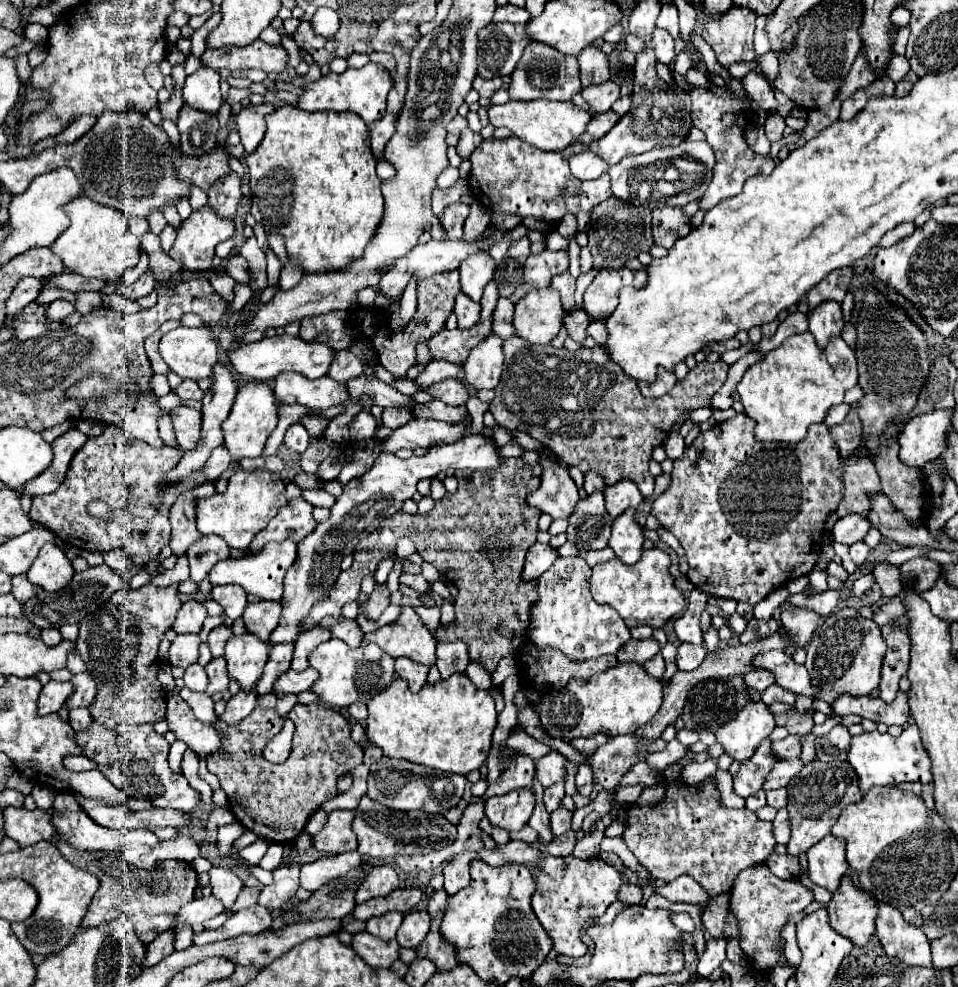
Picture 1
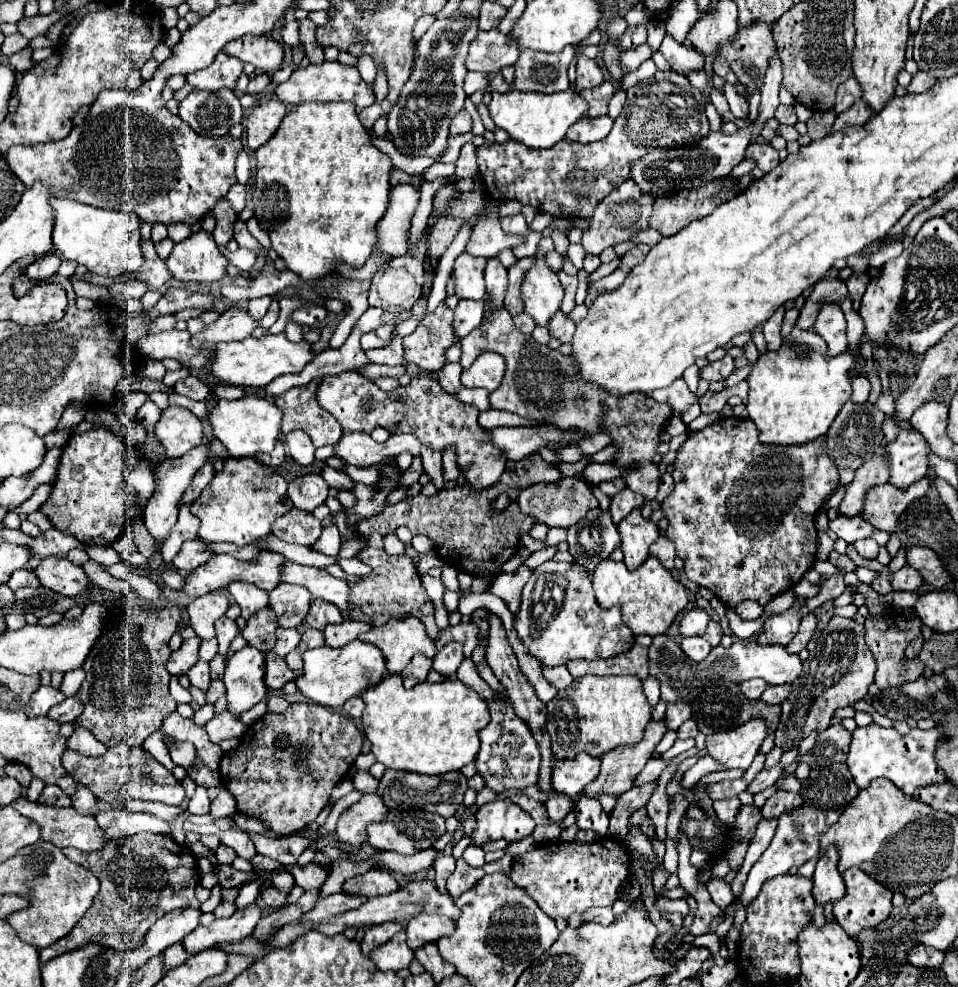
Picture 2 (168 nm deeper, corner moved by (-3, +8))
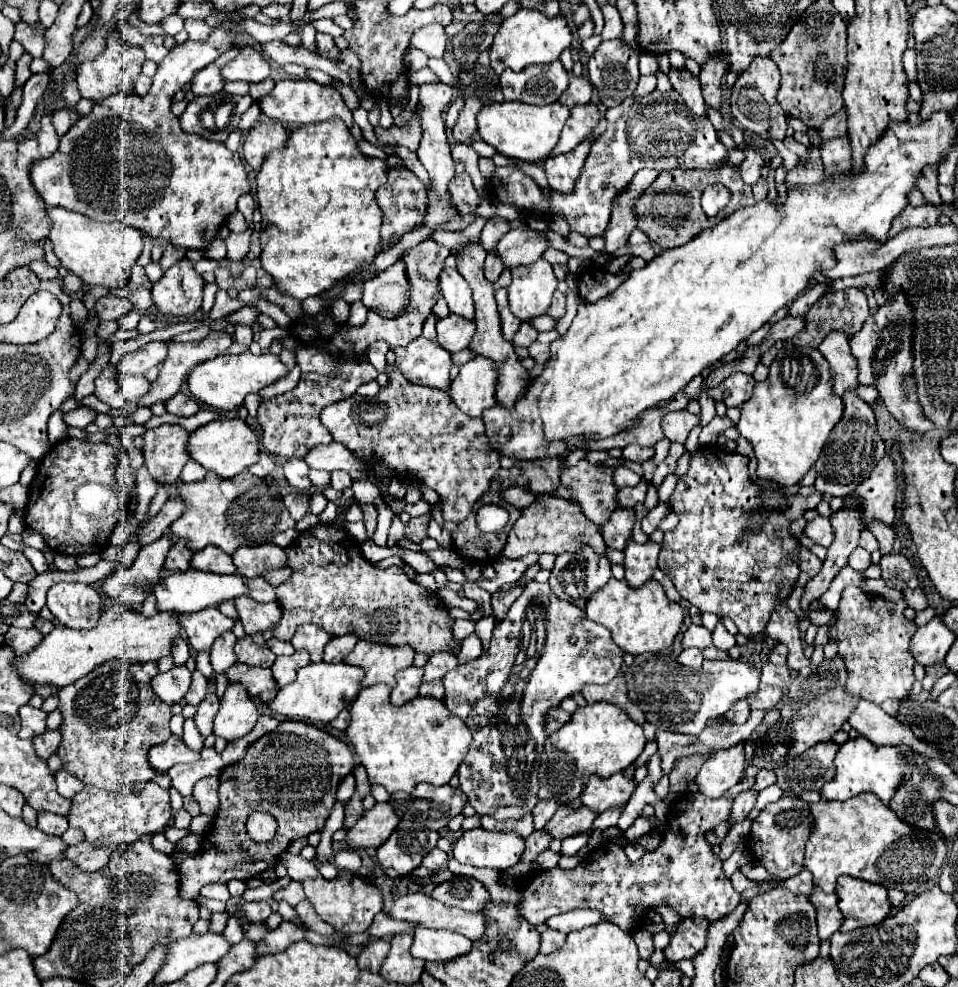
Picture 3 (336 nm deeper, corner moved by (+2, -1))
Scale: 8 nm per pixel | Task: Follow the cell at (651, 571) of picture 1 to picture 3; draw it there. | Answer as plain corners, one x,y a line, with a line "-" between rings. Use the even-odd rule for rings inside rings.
610,578
586,604
586,614
590,620
606,626
612,630
612,640
630,654
644,654
644,652
660,652
670,648
680,626
684,620
684,608
678,602
668,600
664,588
654,578
648,580
640,590
630,588
624,580

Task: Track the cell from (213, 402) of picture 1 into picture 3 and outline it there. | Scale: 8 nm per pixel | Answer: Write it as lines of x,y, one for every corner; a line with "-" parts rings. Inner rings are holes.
162,536
156,542
140,548
138,558
128,568
116,568
102,584
102,590
124,604
124,608
140,608
144,598
152,592
154,582
162,574
162,564
172,548
172,540

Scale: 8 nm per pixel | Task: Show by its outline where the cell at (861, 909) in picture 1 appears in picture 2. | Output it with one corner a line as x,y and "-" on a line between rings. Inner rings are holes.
853,867
843,873
847,895
833,903
837,923
855,937
865,927
875,927
885,921
893,909
893,893
881,883
873,881
867,873

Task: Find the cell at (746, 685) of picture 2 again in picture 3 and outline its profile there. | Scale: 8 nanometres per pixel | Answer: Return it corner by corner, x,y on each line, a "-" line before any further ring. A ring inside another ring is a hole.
738,700
738,702
726,712
726,718
728,718
730,722
734,722
734,724
744,724
746,718
748,718
748,714
750,714
748,702
746,702
746,700

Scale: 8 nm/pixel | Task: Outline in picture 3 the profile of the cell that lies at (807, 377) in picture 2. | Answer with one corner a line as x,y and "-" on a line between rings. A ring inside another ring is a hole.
786,342
770,364
768,380
756,382
752,398
740,408
742,418
736,428
754,446
758,478
778,482
780,486
792,486
818,460
824,442
842,418
844,410
842,398
834,394
832,386
828,386
824,378
832,384
830,366
820,350
-
816,378
820,378
820,382
816,382
-
814,382
816,386
812,386

